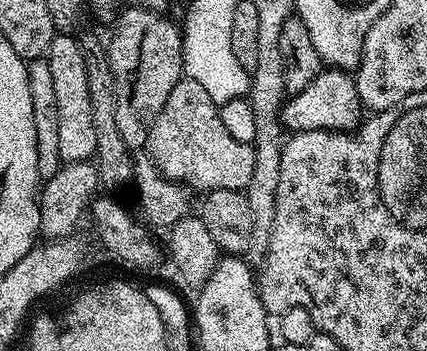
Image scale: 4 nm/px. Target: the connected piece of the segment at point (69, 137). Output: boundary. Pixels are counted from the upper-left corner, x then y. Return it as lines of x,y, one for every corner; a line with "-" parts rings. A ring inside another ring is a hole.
56,33
53,36
46,58
54,81
54,97
58,101
58,153
64,163
82,163
95,156
98,145
90,109
90,88
86,82
86,61
75,34

